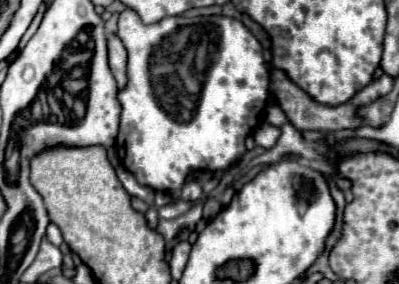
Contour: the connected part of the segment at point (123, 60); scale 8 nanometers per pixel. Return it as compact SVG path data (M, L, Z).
M113 33L107 35L107 51L109 51L109 67L111 73L117 81L117 87L123 89L127 83L127 75L125 75L125 65L127 65L127 51L125 45L121 43L121 39Z

